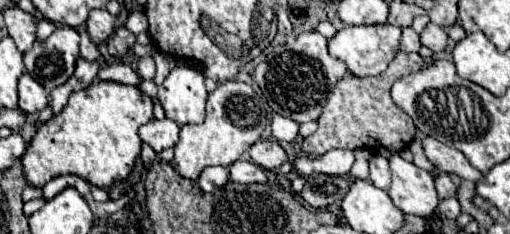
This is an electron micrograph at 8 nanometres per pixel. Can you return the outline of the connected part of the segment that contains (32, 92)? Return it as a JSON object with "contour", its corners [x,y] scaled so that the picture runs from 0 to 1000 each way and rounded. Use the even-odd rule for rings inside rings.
{"contour":[[[45,312],[37,338],[37,457],[45,483],[73,483],[92,457],[92,397],[88,380],[57,321]]]}

